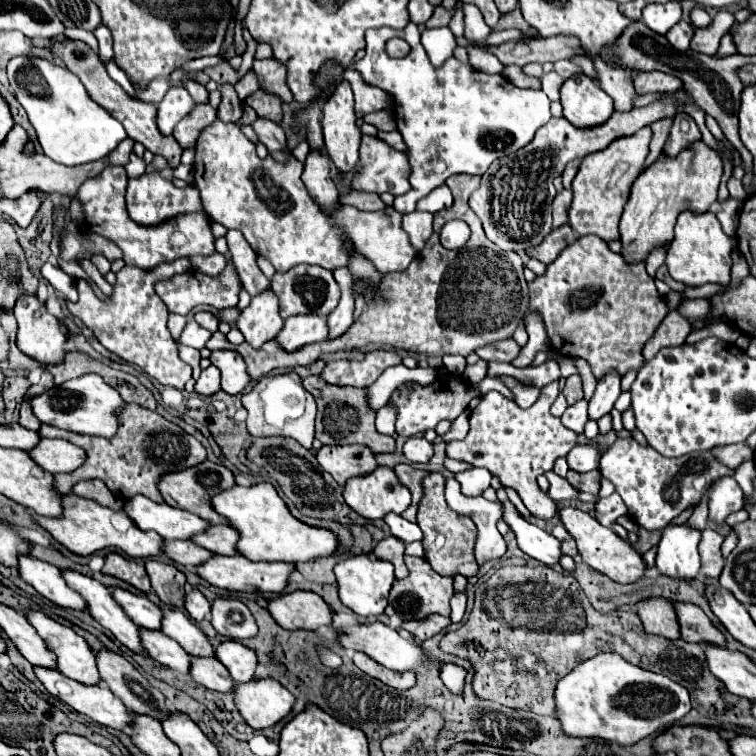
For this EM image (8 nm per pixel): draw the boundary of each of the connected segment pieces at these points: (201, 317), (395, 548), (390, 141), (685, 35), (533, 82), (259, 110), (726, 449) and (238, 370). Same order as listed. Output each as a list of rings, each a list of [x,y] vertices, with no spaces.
[[[196,312],[196,314],[194,314],[194,320],[196,320],[202,328],[206,328],[206,330],[210,330],[210,332],[216,332],[216,330],[218,330],[218,320],[216,320],[210,312]]]
[[[388,536],[388,538],[384,538],[376,544],[372,554],[378,560],[392,562],[396,578],[406,578],[408,576],[408,570],[406,570],[406,564],[404,564],[404,544],[402,544],[402,540],[398,540],[394,536]]]
[[[394,130],[394,132],[378,132],[376,136],[378,136],[380,140],[384,140],[390,148],[394,148],[394,150],[402,150],[402,152],[404,152],[402,136],[398,136],[398,130]]]
[[[680,20],[680,22],[666,34],[666,40],[668,40],[674,48],[678,48],[680,52],[684,52],[684,50],[690,48],[692,36],[694,36],[694,28],[692,28],[686,20]]]
[[[504,66],[502,74],[504,74],[514,86],[518,86],[518,88],[532,88],[532,90],[538,90],[538,88],[540,88],[540,80],[526,76],[518,66]]]
[[[256,90],[254,94],[250,94],[250,96],[246,98],[246,104],[252,106],[260,118],[272,120],[272,122],[276,122],[276,124],[282,122],[282,102],[280,102],[280,98],[272,96],[272,94],[268,94],[268,92]]]
[[[730,444],[730,446],[718,446],[712,450],[712,454],[722,460],[722,464],[730,466],[730,468],[738,468],[742,462],[752,460],[754,452],[748,444]]]
[[[214,350],[210,354],[210,362],[220,370],[222,374],[220,386],[226,394],[240,394],[242,388],[250,382],[246,364],[236,350]]]

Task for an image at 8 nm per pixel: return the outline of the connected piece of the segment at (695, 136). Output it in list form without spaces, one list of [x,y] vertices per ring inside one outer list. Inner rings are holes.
[[[682,114],[682,116],[676,116],[676,118],[672,120],[670,132],[668,132],[668,140],[666,140],[662,152],[664,152],[666,156],[670,156],[670,158],[676,158],[682,150],[690,148],[690,146],[692,146],[694,142],[698,142],[698,140],[702,140],[702,134],[700,134],[696,122],[694,122],[690,116]],[[682,120],[686,120],[686,122],[690,124],[690,130],[688,130],[688,132],[680,132],[680,122],[682,122]]]

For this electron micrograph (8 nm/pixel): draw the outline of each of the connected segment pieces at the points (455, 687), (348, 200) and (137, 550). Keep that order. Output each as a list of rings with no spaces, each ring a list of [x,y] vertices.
[[[444,664],[444,666],[442,666],[442,680],[444,680],[444,684],[446,684],[454,694],[460,694],[460,692],[462,692],[464,678],[466,678],[464,668],[460,668],[460,666],[456,666],[456,664]]]
[[[368,192],[340,194],[338,202],[340,202],[340,204],[352,204],[352,206],[358,206],[360,210],[380,210],[380,208],[384,208],[384,202],[382,202],[376,194],[368,194]]]
[[[74,492],[62,496],[62,516],[48,518],[40,514],[32,514],[32,518],[36,520],[38,526],[48,530],[56,542],[60,542],[62,546],[66,546],[70,552],[78,556],[90,556],[104,548],[122,550],[130,558],[154,558],[162,554],[162,538],[156,532],[142,532],[140,528],[134,528],[134,522],[128,520],[128,516],[122,510],[114,512]]]

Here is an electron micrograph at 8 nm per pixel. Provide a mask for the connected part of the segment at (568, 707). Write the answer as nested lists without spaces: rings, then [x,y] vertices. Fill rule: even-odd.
[[[598,654],[578,664],[558,682],[556,704],[568,736],[588,736],[630,746],[660,728],[668,728],[690,712],[690,694],[664,674],[654,674],[626,662],[618,654]]]

